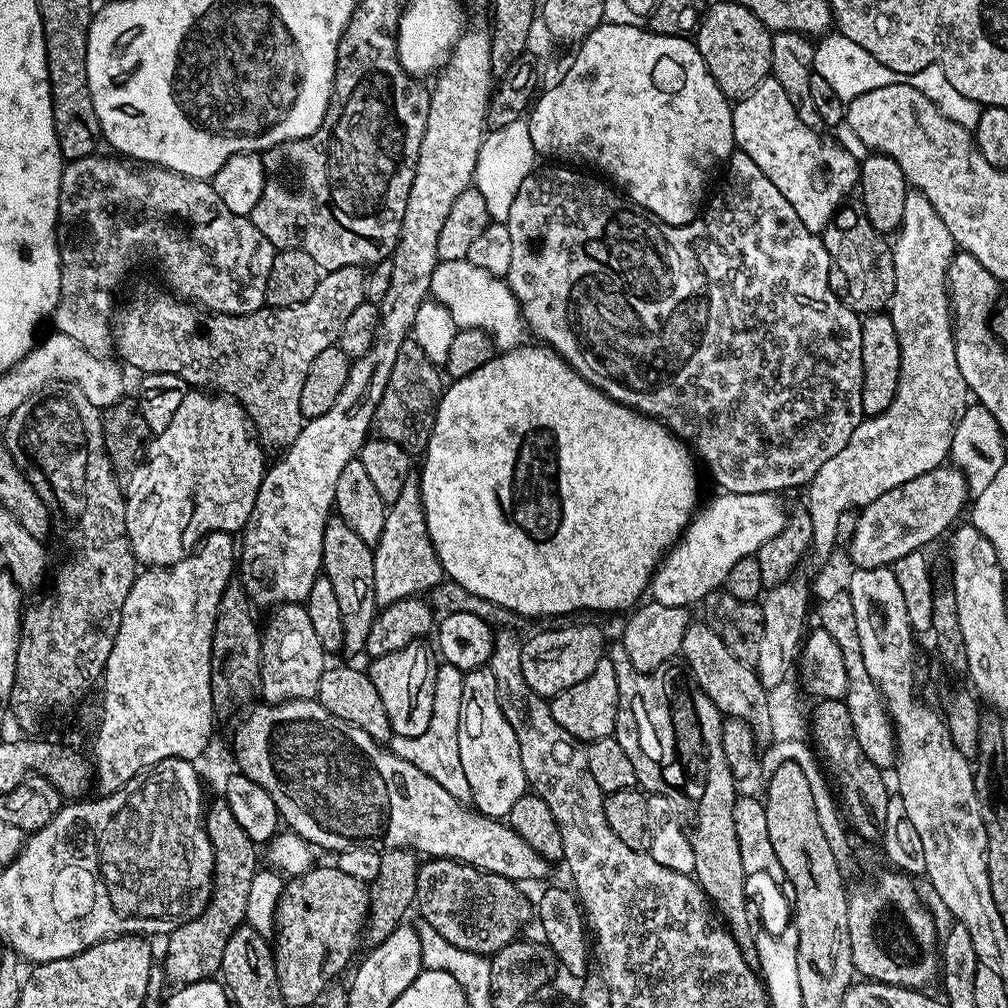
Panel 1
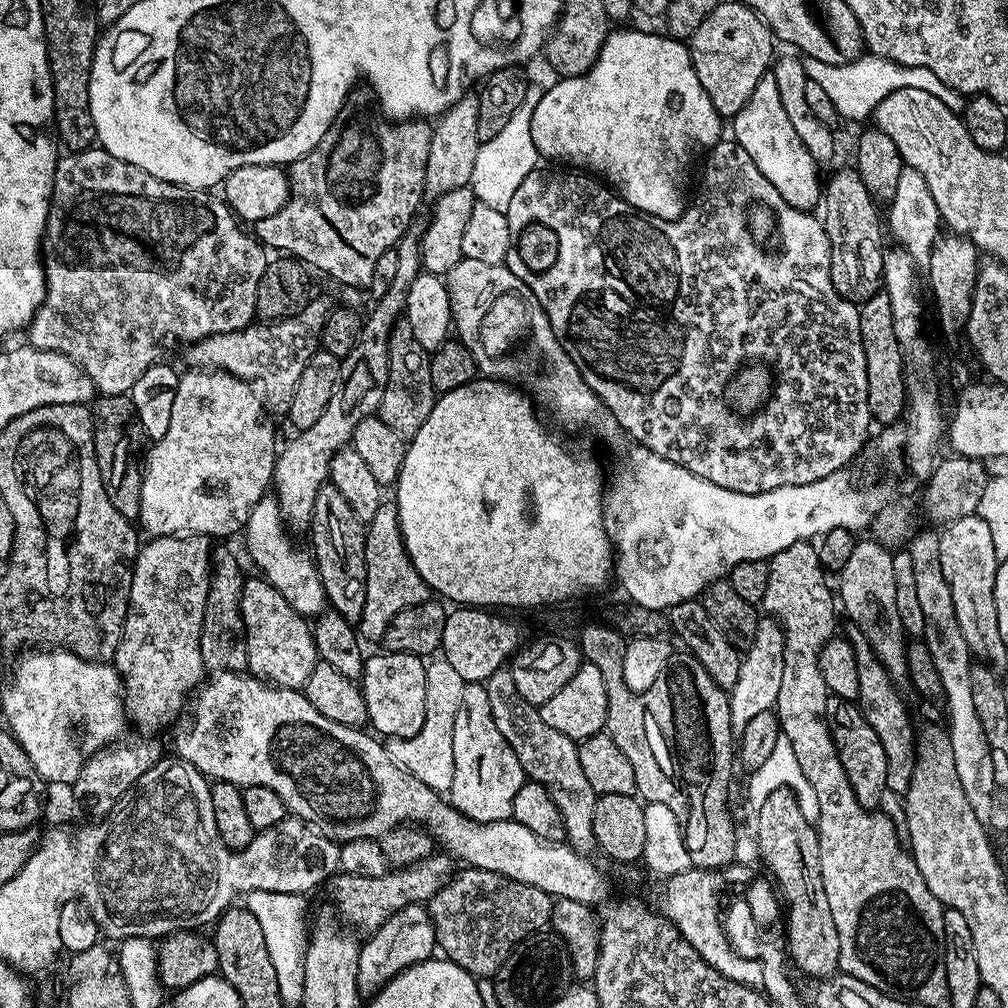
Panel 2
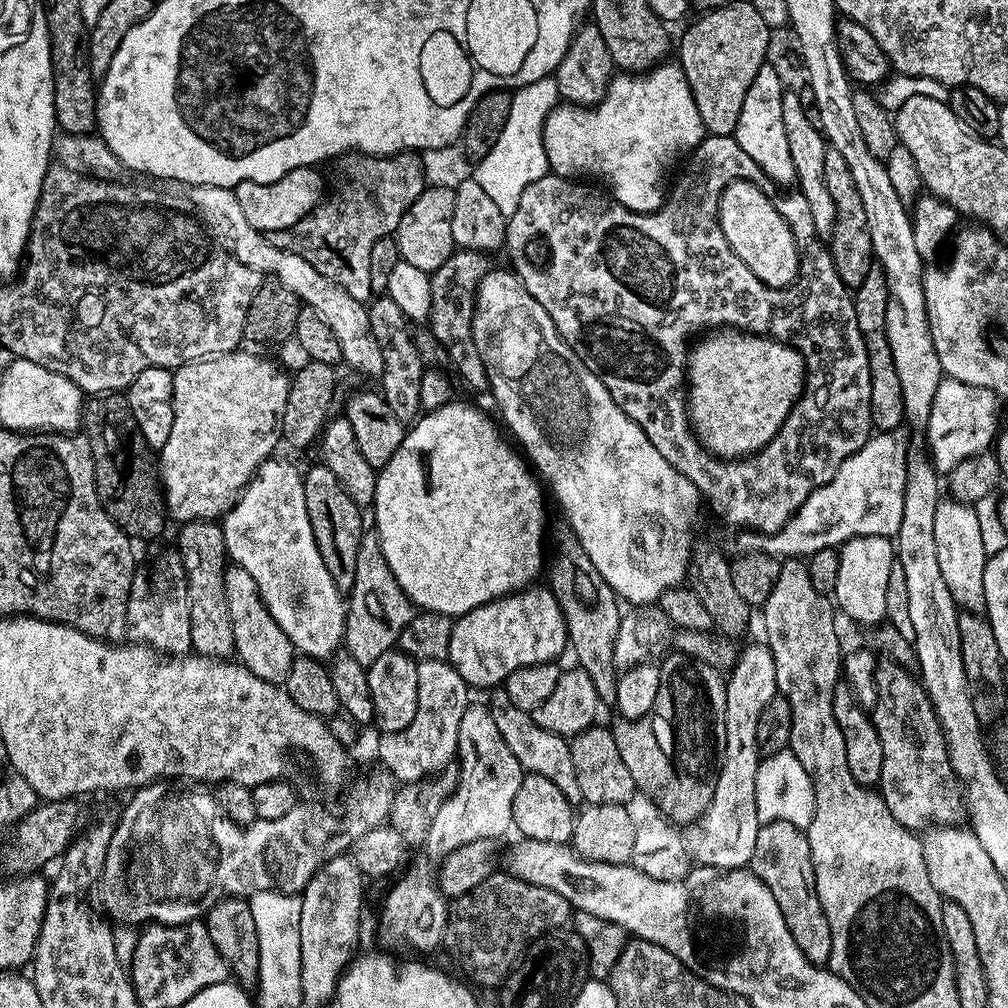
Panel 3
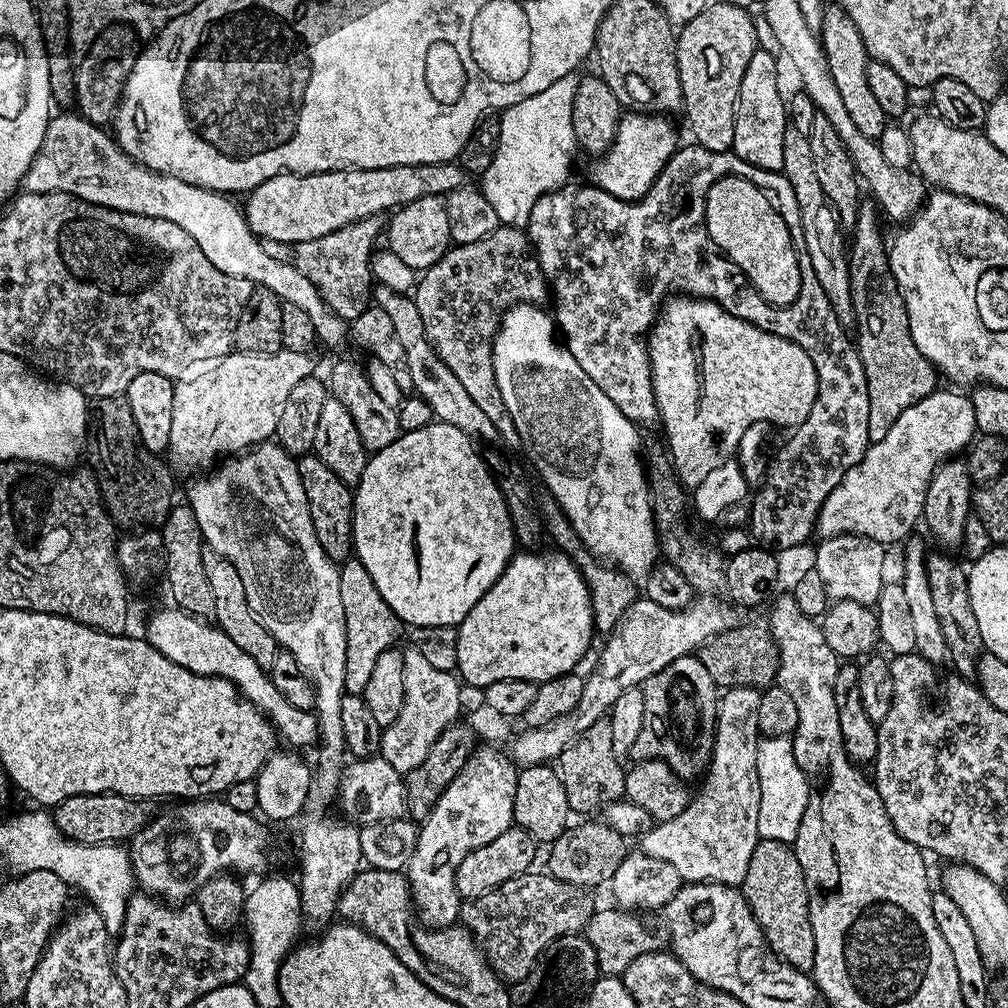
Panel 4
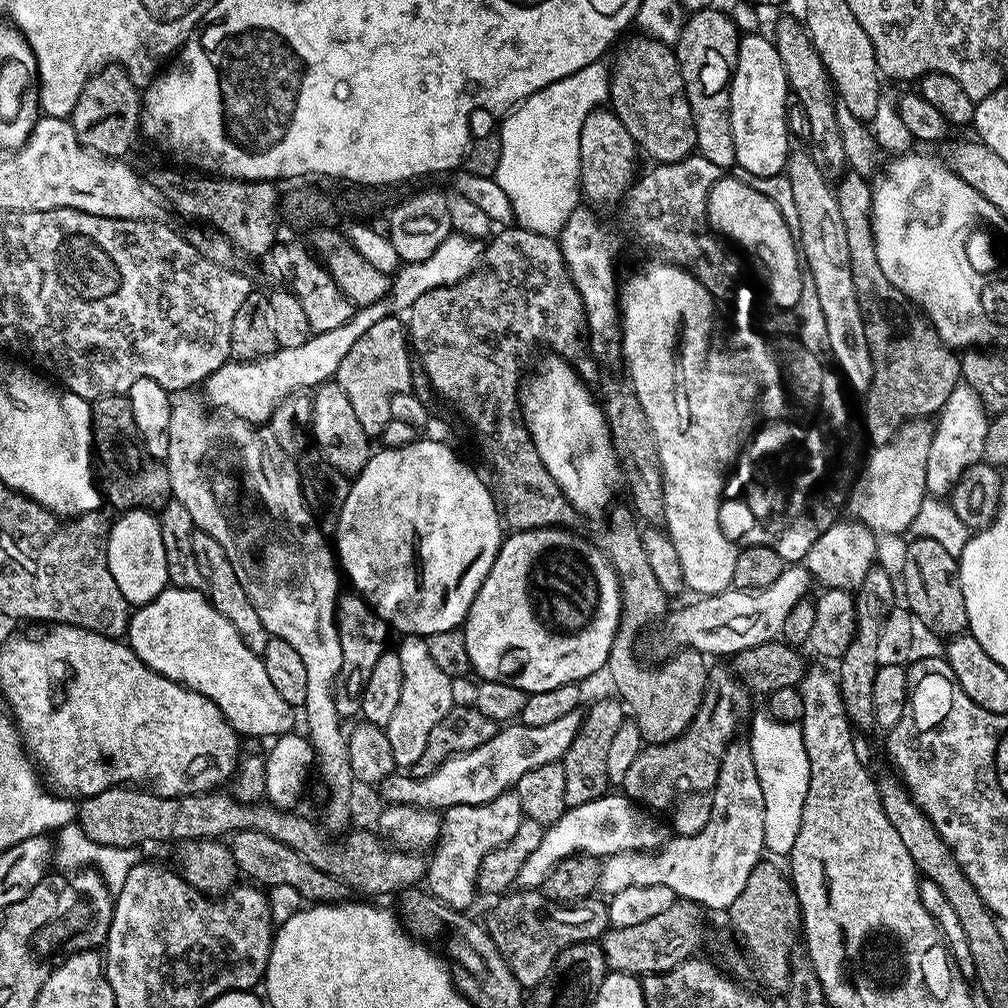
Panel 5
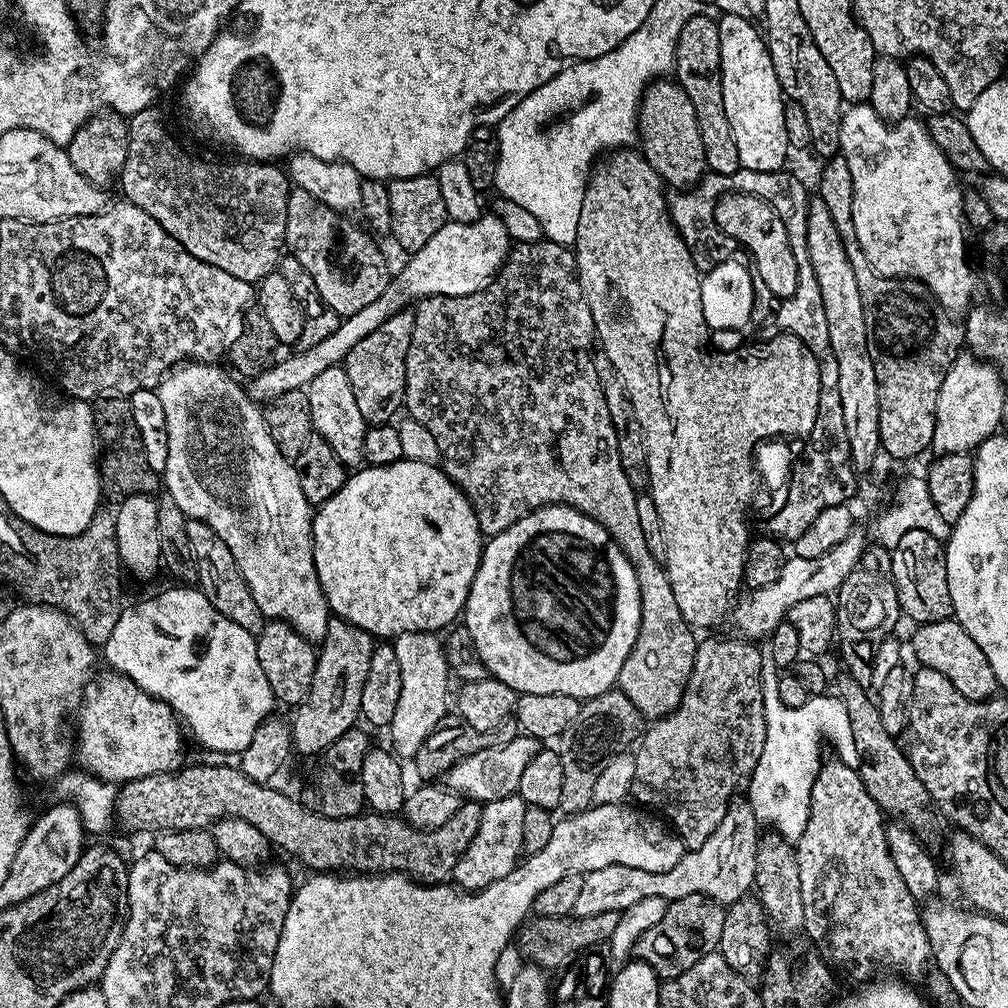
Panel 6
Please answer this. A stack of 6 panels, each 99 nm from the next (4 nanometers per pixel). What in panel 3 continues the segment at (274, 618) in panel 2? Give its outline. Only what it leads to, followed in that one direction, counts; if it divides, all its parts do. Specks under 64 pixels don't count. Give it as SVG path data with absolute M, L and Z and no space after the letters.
M225 567L224 593L226 610L230 614L230 626L234 628L235 659L243 664L246 670L250 670L250 674L271 684L283 685L287 681L298 653L292 647L290 638L282 634L282 626L278 626L278 622L270 618L260 597L258 586L254 586L254 578L250 578L250 574L246 574L246 570L241 568Z

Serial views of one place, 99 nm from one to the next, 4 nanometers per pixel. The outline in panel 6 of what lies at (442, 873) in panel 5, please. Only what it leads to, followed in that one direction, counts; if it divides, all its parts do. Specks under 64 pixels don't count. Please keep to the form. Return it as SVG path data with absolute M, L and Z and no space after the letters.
M518 794L502 798L501 801L490 801L481 807L478 832L474 834L462 858L458 858L458 864L454 866L451 874L457 889L476 892L479 888L485 888L487 884L498 882L498 878L506 878L506 874L510 874L510 870L516 868L524 852L522 814L525 807L524 800Z

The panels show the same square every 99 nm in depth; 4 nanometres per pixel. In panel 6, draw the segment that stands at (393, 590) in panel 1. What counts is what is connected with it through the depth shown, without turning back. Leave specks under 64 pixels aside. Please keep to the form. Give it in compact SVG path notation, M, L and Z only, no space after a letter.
M339 618L329 619L324 639L318 644L310 694L306 694L302 704L295 705L296 713L290 719L292 747L297 753L315 757L361 719L362 686L366 682L366 670L370 670L373 647L374 637L366 630Z

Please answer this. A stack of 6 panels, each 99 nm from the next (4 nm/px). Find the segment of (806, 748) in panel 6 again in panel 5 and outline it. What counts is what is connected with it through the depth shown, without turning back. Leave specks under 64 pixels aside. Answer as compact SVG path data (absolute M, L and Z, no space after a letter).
M767 711L754 712L751 720L748 741L762 788L764 846L770 854L786 856L791 853L794 839L798 836L802 806L809 789L809 758L806 757L805 742L799 725L774 719Z

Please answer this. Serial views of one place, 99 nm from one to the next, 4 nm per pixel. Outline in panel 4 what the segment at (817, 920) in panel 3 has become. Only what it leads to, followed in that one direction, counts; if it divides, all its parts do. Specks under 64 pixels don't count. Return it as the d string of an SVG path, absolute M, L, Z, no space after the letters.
M764 839L756 843L754 854L750 854L750 866L746 870L742 891L772 951L791 968L811 973L816 953L814 930L810 924L806 878L802 874L802 866L798 866L795 847Z

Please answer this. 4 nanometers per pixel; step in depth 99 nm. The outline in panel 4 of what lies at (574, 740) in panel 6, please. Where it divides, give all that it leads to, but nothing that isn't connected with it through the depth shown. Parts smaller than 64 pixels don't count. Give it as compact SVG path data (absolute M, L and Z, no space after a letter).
M603 718L594 722L572 745L566 746L562 750L558 759L558 771L562 778L562 786L566 786L566 802L569 809L573 813L588 812L584 814L592 814L595 813L592 812L595 808L600 810L607 805L616 803L617 800L625 799L625 769L620 768L620 764L622 764L621 757L616 756L614 752L614 733L610 731L610 719Z

